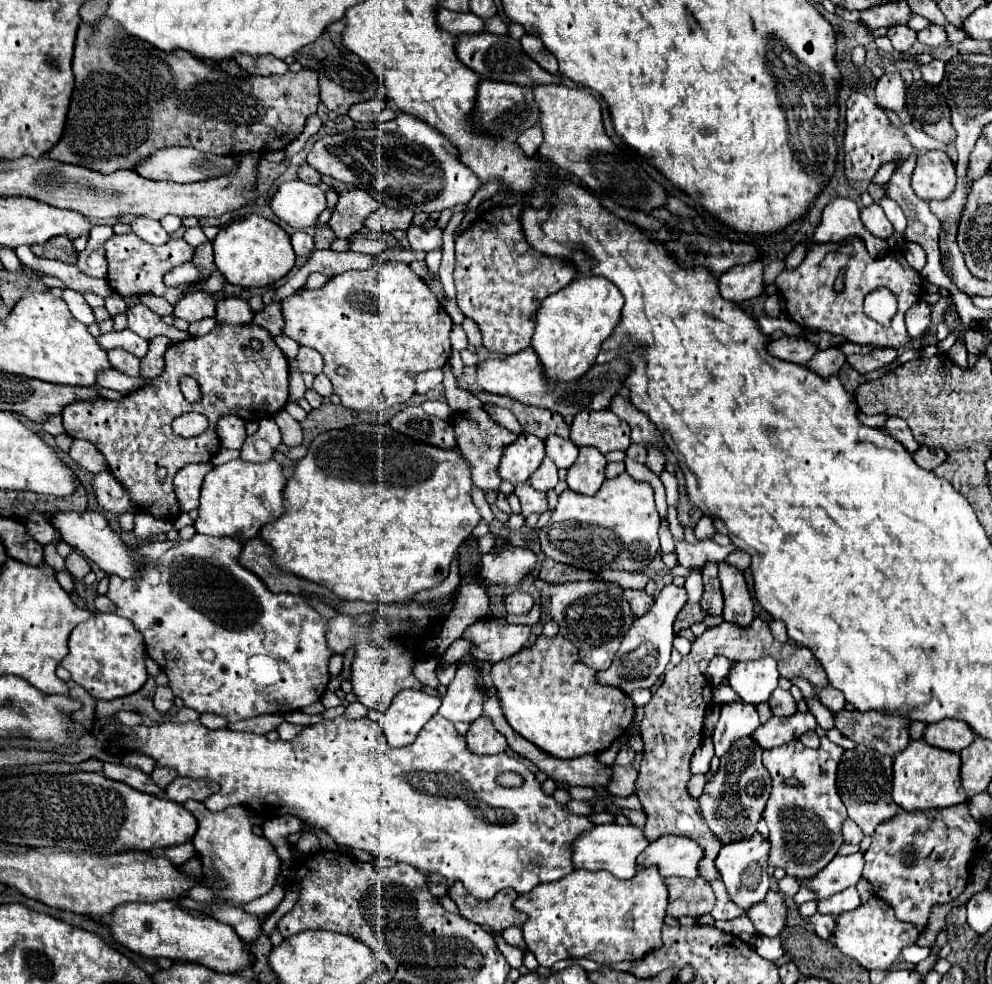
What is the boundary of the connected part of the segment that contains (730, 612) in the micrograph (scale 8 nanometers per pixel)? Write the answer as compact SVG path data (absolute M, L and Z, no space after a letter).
M719 563L719 579L721 579L723 597L725 597L723 621L747 629L755 617L755 611L753 611L753 601L747 591L743 573L725 563Z

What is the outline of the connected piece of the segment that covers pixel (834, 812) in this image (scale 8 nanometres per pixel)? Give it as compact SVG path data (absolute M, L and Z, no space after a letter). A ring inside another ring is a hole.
M821 737L819 749L807 749L801 741L791 741L781 747L763 751L763 765L771 773L773 791L763 811L769 825L769 865L785 869L795 879L811 879L837 855L843 845L841 825L847 817L845 805L837 793L835 775L843 747ZM795 777L803 787L787 787L783 781Z

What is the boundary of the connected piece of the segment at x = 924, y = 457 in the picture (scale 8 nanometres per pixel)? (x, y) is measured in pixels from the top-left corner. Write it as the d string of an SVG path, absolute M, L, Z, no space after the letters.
M921 447L917 453L913 453L913 459L917 461L919 467L933 471L935 467L939 467L941 463L945 463L947 455L943 453L943 449L931 449L931 447Z

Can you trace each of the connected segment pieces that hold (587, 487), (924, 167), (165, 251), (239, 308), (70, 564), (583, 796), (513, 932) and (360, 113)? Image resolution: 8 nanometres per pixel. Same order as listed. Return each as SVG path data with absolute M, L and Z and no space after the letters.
M581 447L577 461L567 471L567 485L581 495L595 495L605 481L605 455L593 447Z
M927 151L919 155L911 187L923 201L951 197L955 189L955 165L947 153Z
M127 233L127 235L113 235L111 239L105 241L105 257L109 263L109 273L107 273L107 281L109 285L121 293L121 295L141 295L141 293L153 293L159 295L163 299L167 299L171 305L175 305L183 295L183 287L171 289L165 287L163 283L163 275L185 261L193 259L193 247L185 243L185 239L171 239L165 245L153 247L149 243L145 243L143 239L139 239L135 233Z
M221 299L217 301L217 321L245 325L251 323L253 311L245 299Z
M71 551L69 557L65 557L65 565L67 565L67 571L71 575L75 575L77 579L83 579L89 573L89 565L87 565L85 557L79 555L77 551Z
M567 787L567 790L574 800L584 800L589 801L597 797L597 792L595 789L590 787Z
M509 927L509 929L505 929L503 939L505 939L509 945L525 951L525 941L523 941L523 937L521 937L521 927Z
M373 97L369 101L361 101L357 105L351 105L349 107L349 117L353 121L363 121L363 123L369 123L369 121L375 121L381 113L381 109L387 105L387 99L385 97Z

